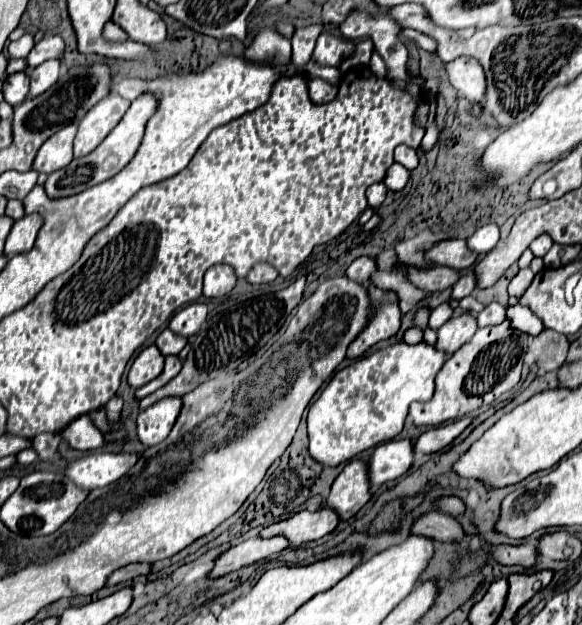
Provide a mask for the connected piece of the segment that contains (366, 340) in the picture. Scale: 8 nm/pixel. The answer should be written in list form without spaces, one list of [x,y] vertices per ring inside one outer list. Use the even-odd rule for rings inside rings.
[[[371,287],[371,293],[373,293],[371,299],[373,299],[373,305],[375,305],[377,313],[371,315],[369,325],[349,345],[349,349],[347,349],[349,359],[357,359],[357,357],[365,355],[365,351],[371,349],[375,343],[385,341],[399,331],[401,313],[399,313],[399,307],[397,307],[397,295],[379,291],[377,287]]]

